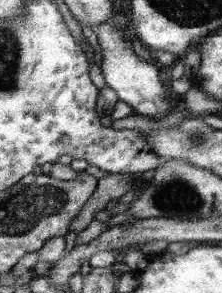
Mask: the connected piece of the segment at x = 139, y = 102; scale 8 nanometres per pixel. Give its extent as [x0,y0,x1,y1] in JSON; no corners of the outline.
[93,20,171,119]

